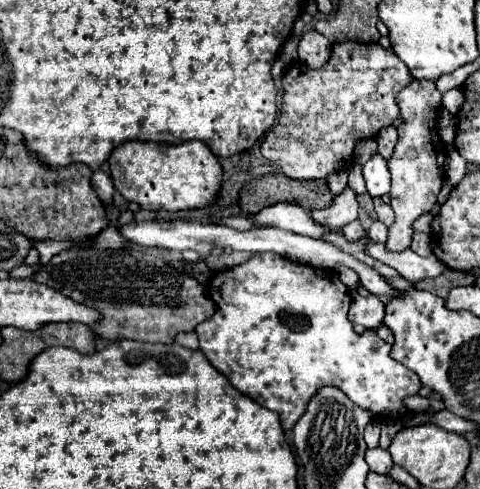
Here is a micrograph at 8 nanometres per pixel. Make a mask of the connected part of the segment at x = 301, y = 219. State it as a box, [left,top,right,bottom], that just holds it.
[255,203,329,239]

